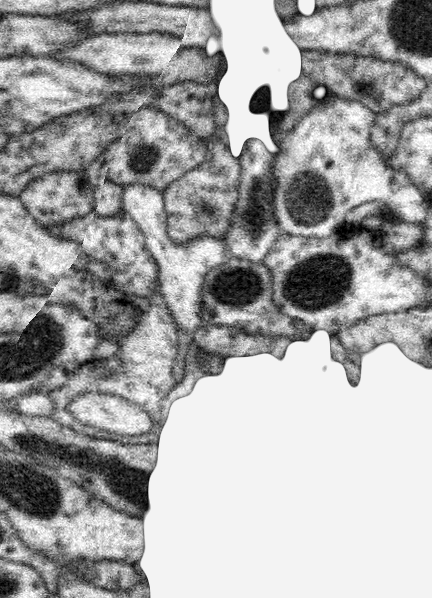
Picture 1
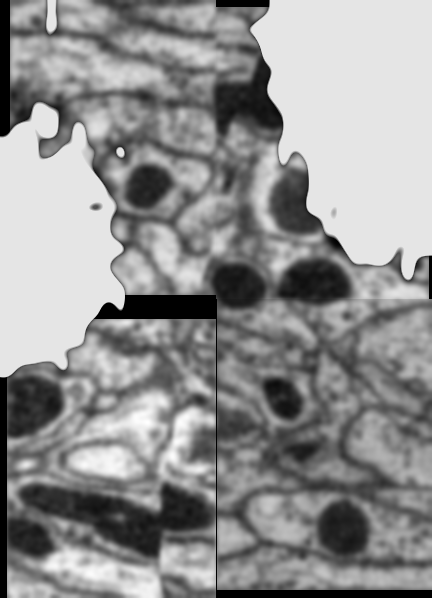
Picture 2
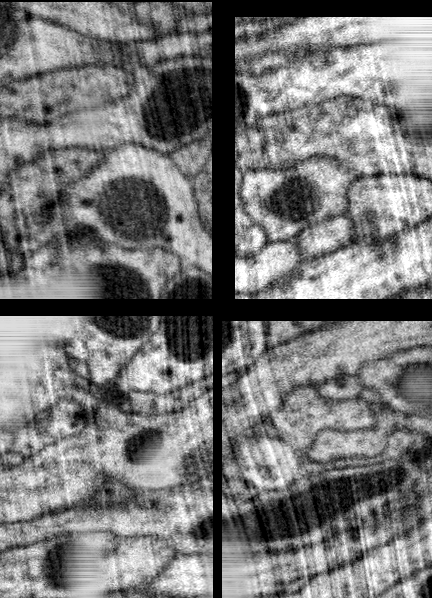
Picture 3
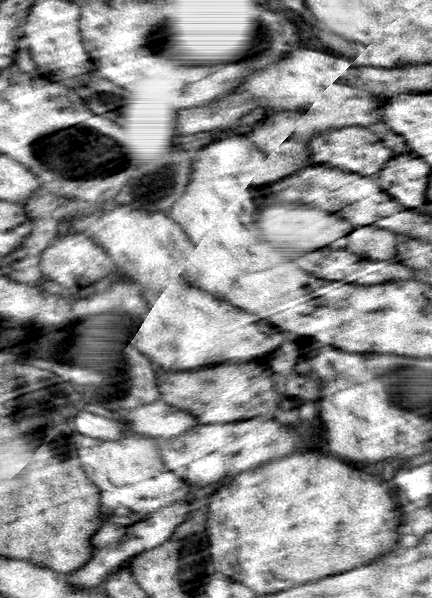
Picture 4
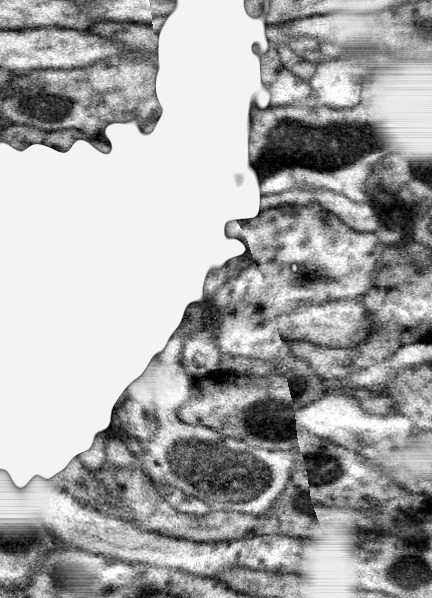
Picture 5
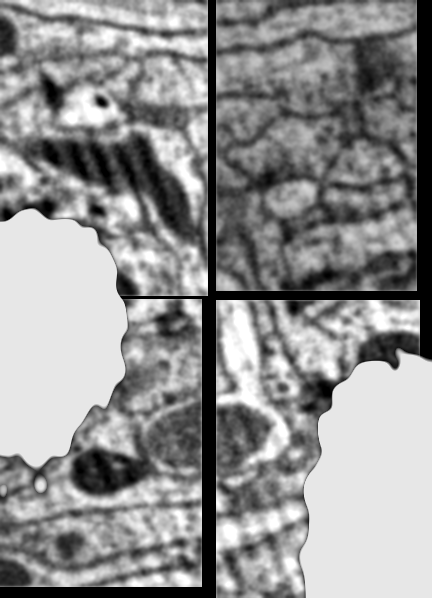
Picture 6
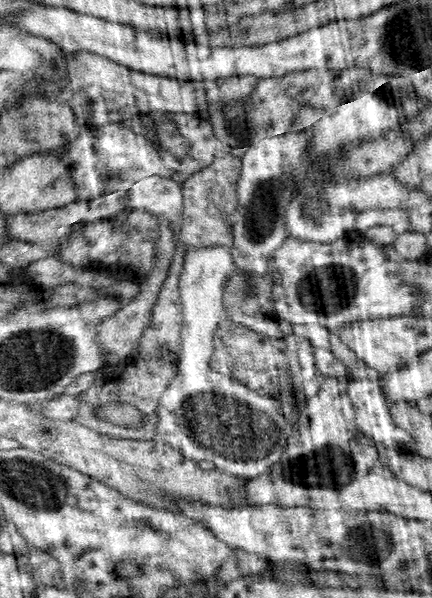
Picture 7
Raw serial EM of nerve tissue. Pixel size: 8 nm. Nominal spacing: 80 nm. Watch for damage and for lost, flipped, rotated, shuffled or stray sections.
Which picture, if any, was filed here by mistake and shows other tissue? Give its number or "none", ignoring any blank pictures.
4

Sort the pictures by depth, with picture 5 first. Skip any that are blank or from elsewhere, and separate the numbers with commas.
5, 6, 7, 1, 2, 3

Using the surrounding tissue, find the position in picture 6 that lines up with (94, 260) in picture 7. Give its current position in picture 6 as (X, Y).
(339, 262)

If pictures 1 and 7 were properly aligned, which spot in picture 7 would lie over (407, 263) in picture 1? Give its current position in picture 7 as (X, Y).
(421, 271)

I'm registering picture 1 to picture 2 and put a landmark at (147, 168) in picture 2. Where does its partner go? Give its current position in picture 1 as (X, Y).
(151, 141)

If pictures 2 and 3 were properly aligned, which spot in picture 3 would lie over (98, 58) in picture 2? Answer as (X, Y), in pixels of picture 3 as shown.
(363, 63)

